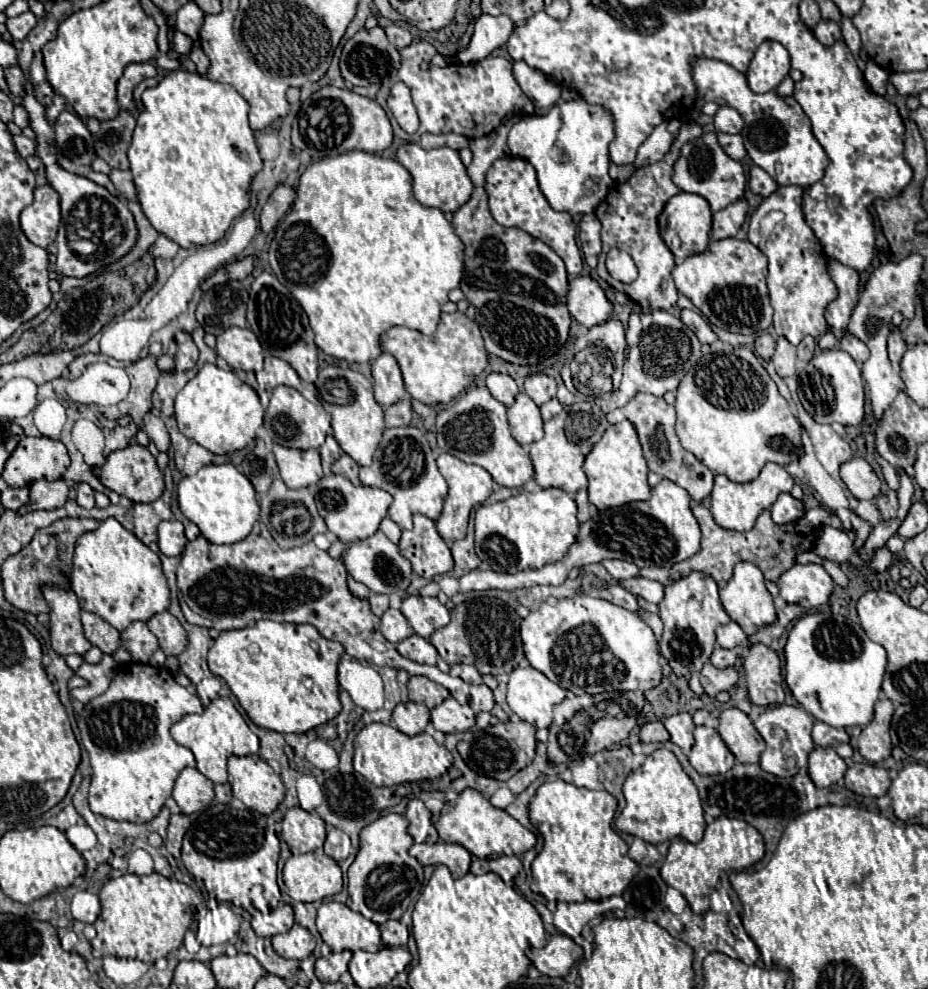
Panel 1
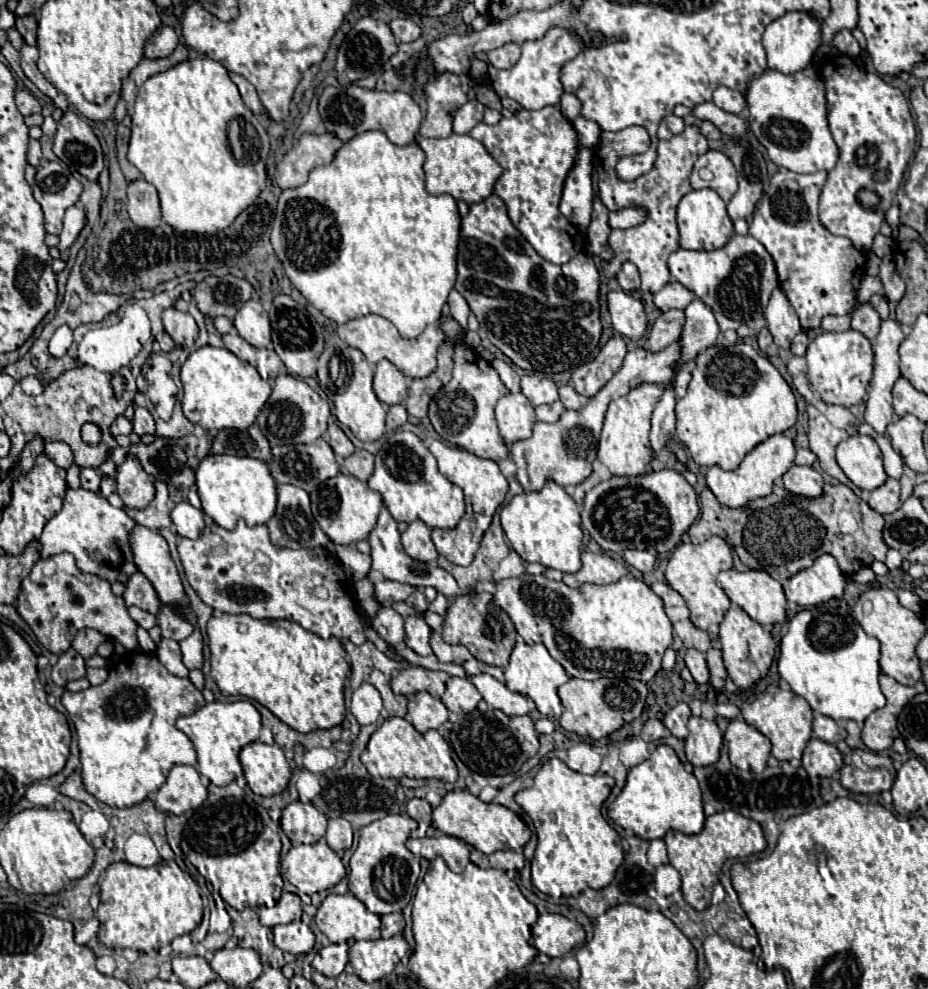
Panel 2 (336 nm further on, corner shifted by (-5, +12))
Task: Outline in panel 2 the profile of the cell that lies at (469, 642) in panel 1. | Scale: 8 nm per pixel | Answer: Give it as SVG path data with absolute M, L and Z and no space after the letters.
M490 593L458 595L454 603L448 607L442 637L450 645L464 645L482 663L506 667L512 645L516 641L516 631L514 631L514 625L510 623L510 617L504 611L498 611L498 607L490 603L490 599L492 599Z

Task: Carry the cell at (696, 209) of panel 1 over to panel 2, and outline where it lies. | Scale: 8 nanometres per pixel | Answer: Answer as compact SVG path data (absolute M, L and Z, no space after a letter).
M700 189L700 191L690 191L678 203L678 231L680 231L682 249L712 251L724 247L730 241L734 227L726 213L726 203L720 199L720 195L712 189Z

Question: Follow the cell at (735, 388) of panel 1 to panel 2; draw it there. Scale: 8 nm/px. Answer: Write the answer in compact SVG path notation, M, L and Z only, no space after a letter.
M746 343L734 347L708 347L696 359L692 381L682 399L676 401L676 439L686 447L688 455L702 467L718 465L724 471L734 471L740 461L770 435L784 433L796 423L796 397L778 369Z

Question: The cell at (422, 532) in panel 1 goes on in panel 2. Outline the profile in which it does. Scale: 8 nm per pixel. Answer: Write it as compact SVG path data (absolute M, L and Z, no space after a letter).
M414 521L408 525L408 529L402 533L402 547L408 557L416 561L434 561L438 557L438 551L430 539L430 529L422 521Z

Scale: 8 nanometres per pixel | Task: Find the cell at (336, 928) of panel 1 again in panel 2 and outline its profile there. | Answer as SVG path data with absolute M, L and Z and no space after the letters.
M352 893L328 895L314 917L318 929L330 943L346 943L348 939L380 939L380 917L366 911L364 903Z

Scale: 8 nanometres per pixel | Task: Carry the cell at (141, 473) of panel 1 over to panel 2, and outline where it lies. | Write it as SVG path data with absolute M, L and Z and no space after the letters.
M128 455L118 467L116 481L118 495L128 509L144 509L154 499L154 485L134 455Z

